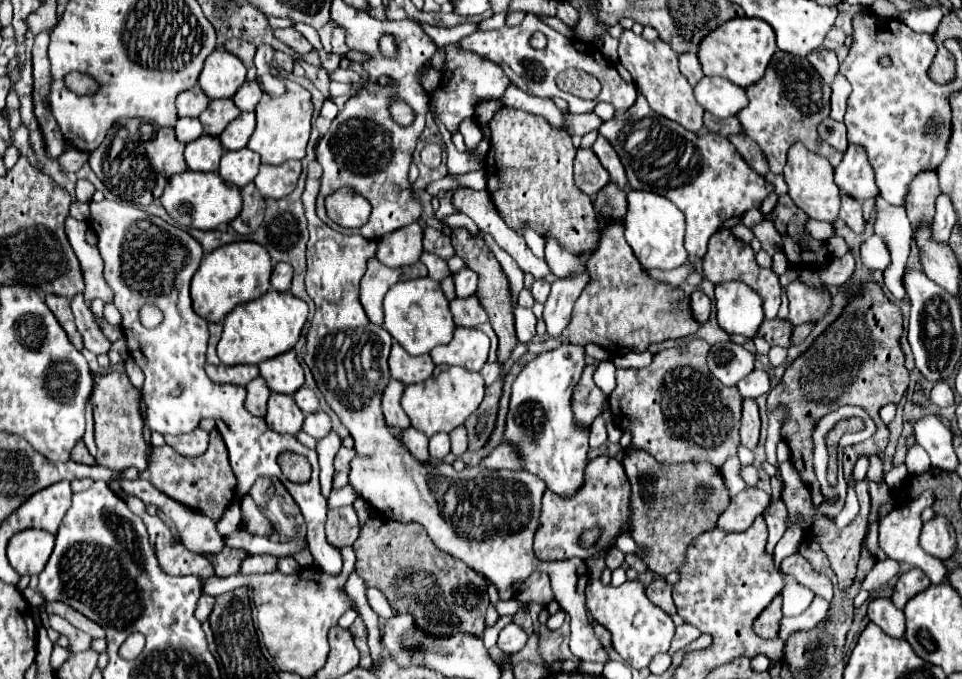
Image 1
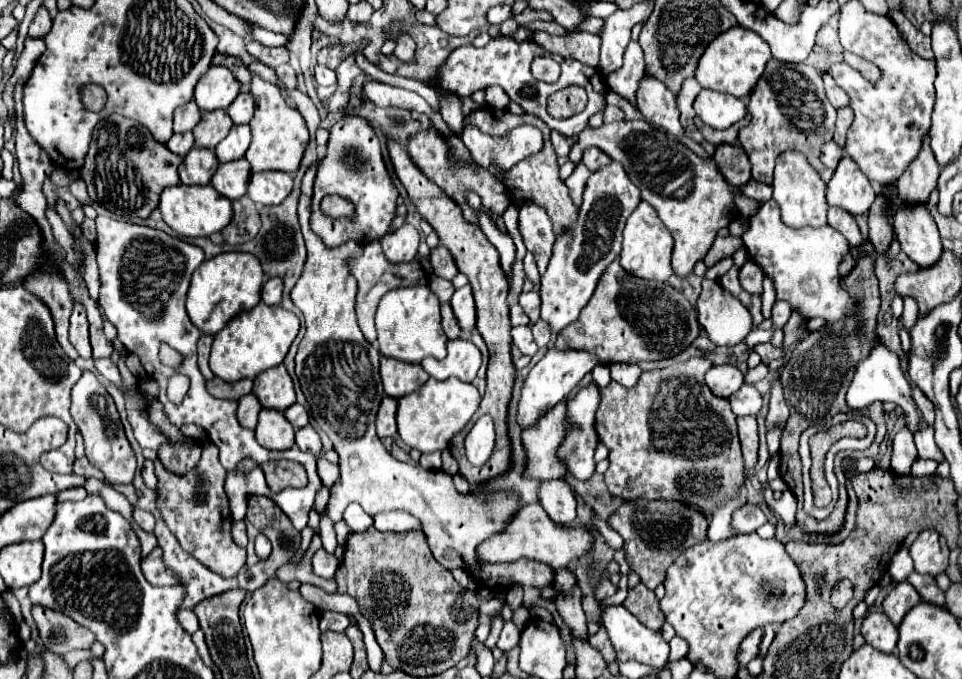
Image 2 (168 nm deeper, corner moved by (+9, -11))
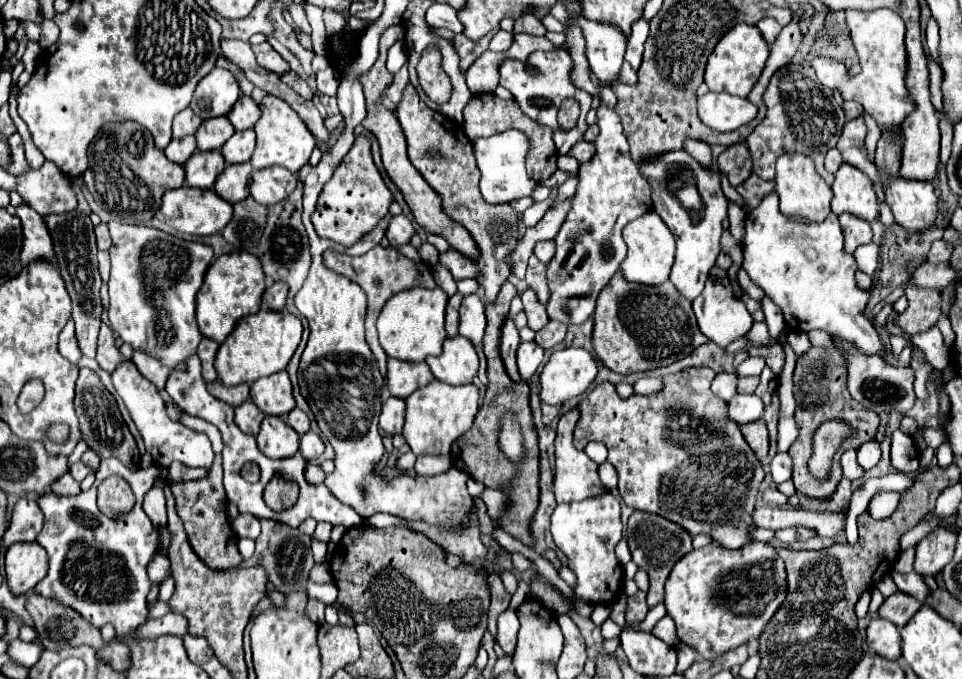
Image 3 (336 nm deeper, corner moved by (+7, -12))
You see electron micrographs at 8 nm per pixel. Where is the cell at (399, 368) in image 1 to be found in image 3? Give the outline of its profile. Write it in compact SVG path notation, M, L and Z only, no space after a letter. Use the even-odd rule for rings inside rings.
M399 359L387 361L387 387L393 397L409 397L419 387L425 387L433 381L433 373L427 363L409 363Z

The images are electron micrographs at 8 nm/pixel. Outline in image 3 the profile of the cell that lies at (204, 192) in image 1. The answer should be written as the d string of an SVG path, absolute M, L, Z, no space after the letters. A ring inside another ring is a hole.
M179 187L179 189L169 189L163 195L163 205L161 205L161 213L167 221L167 225L171 225L173 229L181 231L181 233L189 233L189 235L213 235L217 231L221 231L225 227L225 223L229 223L231 215L233 215L233 205L225 199L221 199L213 189L193 189L193 187Z

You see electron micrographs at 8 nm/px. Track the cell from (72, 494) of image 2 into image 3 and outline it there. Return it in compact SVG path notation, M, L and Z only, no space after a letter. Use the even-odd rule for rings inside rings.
M67 473L67 475L63 475L61 479L57 479L57 483L53 483L51 491L53 491L55 495L77 495L81 489L79 489L79 483Z

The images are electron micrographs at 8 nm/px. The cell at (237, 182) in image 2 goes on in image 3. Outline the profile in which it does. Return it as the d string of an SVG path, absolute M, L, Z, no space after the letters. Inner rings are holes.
M251 163L241 165L227 165L225 171L217 177L213 189L229 203L237 203L249 195L249 183L251 183Z

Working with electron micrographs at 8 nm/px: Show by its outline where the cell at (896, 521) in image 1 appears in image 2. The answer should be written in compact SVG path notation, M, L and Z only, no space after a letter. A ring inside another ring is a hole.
M901 548L901 550L895 552L895 556L891 558L889 574L891 574L897 582L903 582L911 572L913 572L913 562L911 562L909 550L907 550L907 548Z

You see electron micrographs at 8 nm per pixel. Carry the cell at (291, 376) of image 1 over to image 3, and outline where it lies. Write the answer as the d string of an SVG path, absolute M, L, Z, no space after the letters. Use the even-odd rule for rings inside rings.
M279 371L275 375L255 381L251 385L251 401L265 415L279 415L279 417L287 415L295 407L287 371Z

